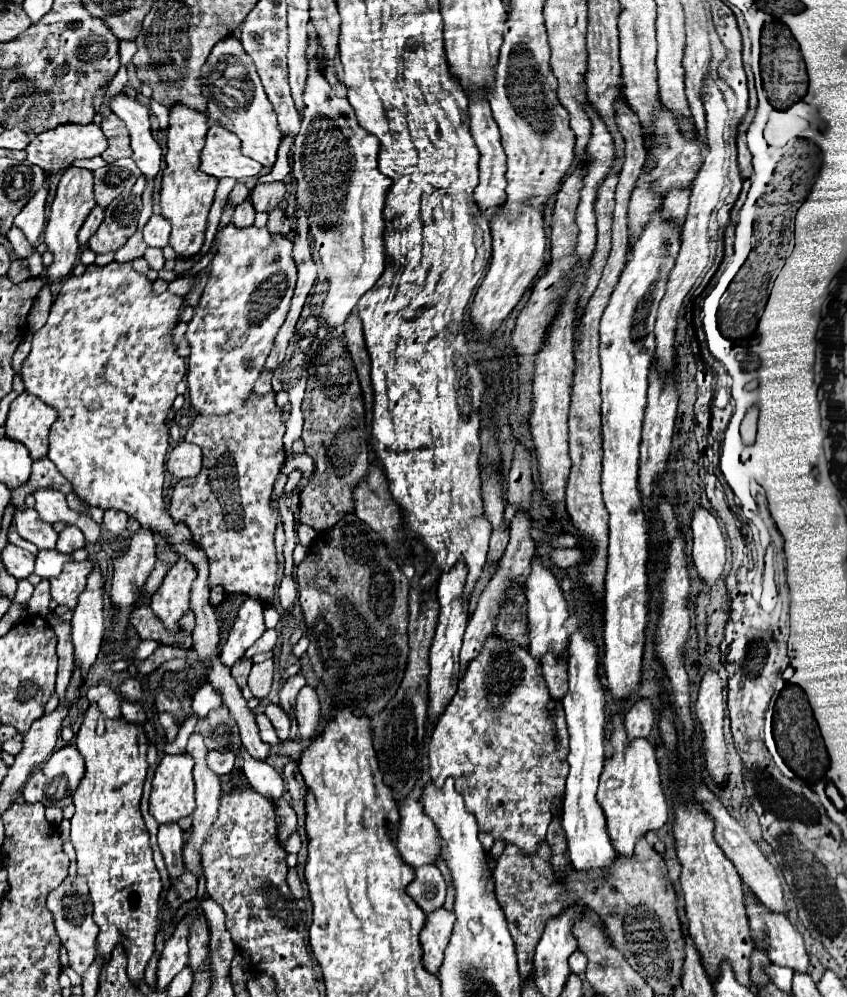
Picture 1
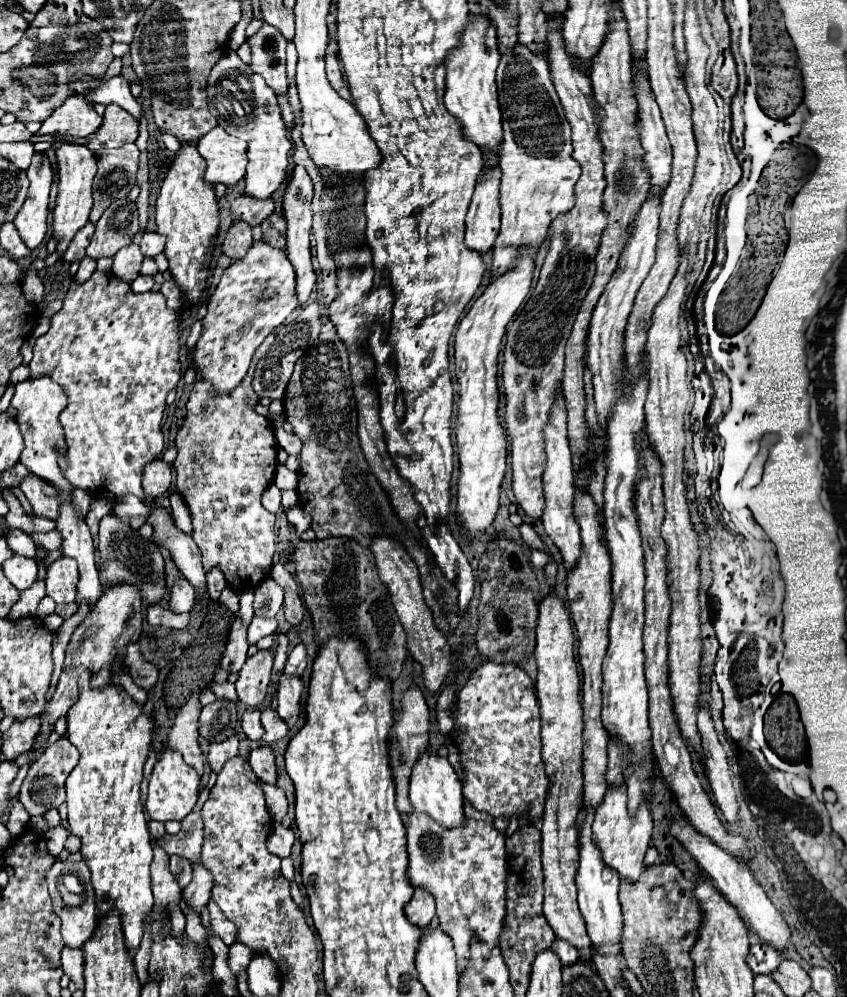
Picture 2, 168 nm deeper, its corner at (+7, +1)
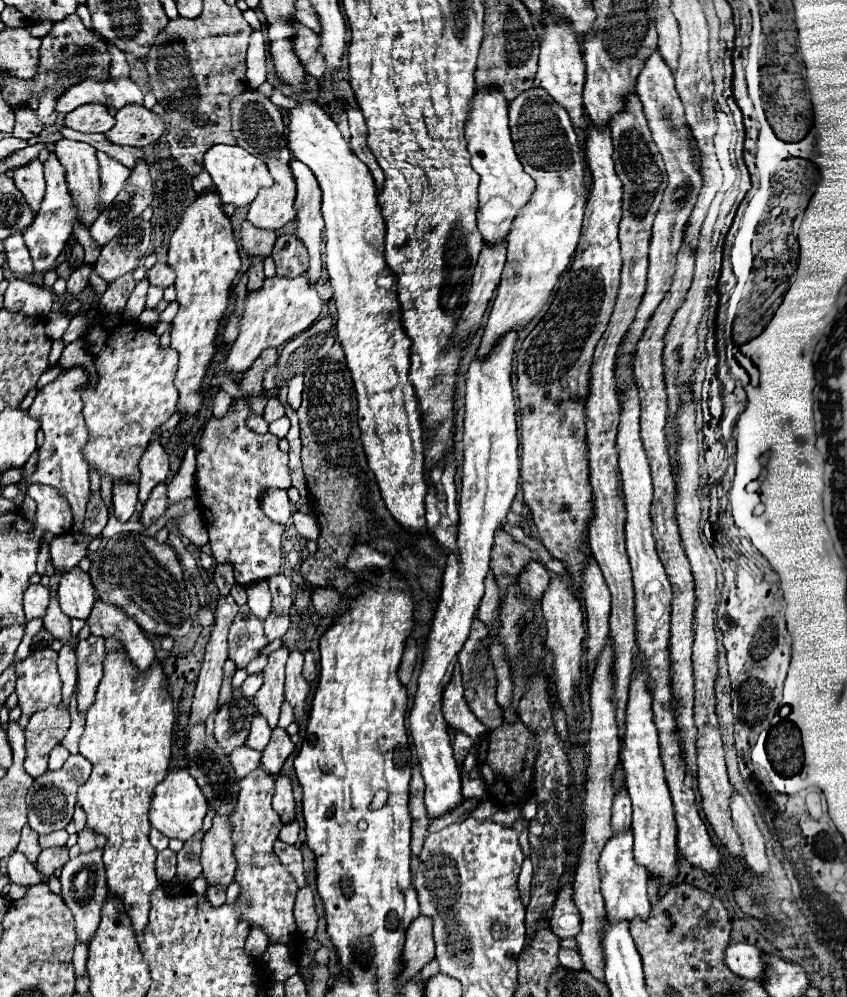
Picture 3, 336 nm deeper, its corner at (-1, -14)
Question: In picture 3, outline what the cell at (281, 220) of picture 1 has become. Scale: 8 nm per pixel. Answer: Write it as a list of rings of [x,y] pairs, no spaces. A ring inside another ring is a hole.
[[[292,234],[278,236],[274,250],[272,250],[272,258],[276,262],[276,274],[286,276],[286,278],[304,274],[308,266],[306,246]]]

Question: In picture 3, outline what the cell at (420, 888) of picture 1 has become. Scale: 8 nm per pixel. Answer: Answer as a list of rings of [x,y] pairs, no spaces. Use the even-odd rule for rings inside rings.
[[[418,916],[406,930],[404,954],[406,976],[414,976],[434,958],[434,938],[432,938],[432,918]]]

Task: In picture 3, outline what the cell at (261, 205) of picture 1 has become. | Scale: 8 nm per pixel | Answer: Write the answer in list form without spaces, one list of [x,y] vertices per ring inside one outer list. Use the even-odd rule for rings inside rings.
[[[244,220],[242,226],[240,226],[240,242],[242,242],[242,248],[250,256],[266,258],[272,252],[272,246],[276,242],[276,232],[274,230],[256,228],[254,224]]]

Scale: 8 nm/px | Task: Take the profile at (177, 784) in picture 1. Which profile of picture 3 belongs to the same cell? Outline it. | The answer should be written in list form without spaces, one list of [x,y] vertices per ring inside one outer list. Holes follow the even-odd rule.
[[[188,768],[172,770],[168,776],[156,786],[152,806],[150,806],[150,824],[160,830],[168,838],[178,838],[182,842],[190,840],[198,830],[202,830],[202,820],[206,816],[208,802],[196,784],[196,780],[190,776]]]

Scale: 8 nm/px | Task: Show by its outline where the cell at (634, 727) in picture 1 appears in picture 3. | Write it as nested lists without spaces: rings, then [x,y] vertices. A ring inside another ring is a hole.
[[[620,788],[614,796],[612,804],[612,828],[614,832],[620,832],[622,828],[630,828],[630,816],[632,816],[632,804],[626,788]]]

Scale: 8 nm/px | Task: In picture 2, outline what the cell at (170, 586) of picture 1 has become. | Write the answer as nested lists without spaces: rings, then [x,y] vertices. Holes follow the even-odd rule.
[[[178,579],[172,587],[172,597],[170,597],[170,611],[174,613],[186,613],[192,611],[196,603],[196,591],[186,579]]]

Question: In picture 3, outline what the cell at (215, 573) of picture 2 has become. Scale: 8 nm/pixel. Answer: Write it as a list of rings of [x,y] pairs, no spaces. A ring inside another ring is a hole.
[[[218,564],[214,568],[212,580],[214,580],[216,588],[218,588],[218,594],[220,596],[228,596],[230,594],[230,588],[234,586],[234,574],[232,574],[230,564]]]

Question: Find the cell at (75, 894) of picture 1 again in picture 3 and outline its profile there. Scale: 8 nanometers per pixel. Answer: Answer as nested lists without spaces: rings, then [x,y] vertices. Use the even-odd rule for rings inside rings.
[[[102,850],[88,852],[88,854],[78,854],[74,860],[68,860],[66,866],[62,868],[60,874],[60,884],[62,884],[62,898],[66,906],[70,908],[74,922],[76,922],[76,936],[80,942],[88,944],[100,924],[102,916],[102,906],[108,900],[106,892],[106,876],[104,876],[104,864],[102,864]]]

